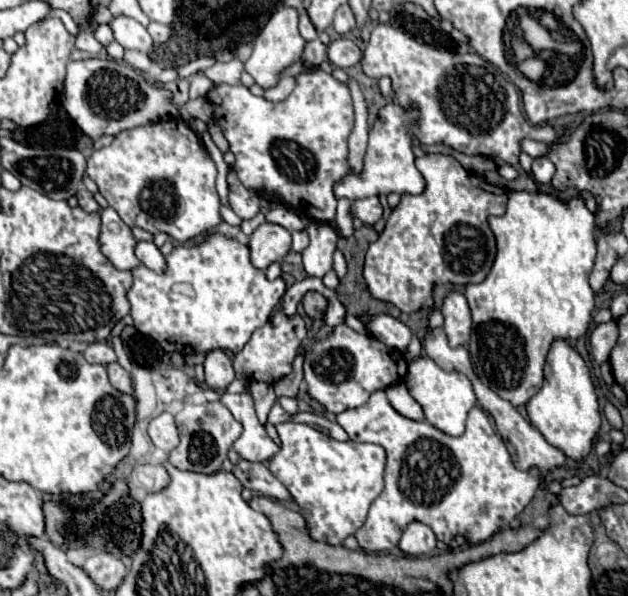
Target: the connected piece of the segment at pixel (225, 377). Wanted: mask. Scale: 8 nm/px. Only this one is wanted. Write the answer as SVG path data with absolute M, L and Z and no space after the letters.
M223 351L207 353L203 367L205 367L205 383L209 385L209 389L225 391L227 385L235 379L233 365Z

